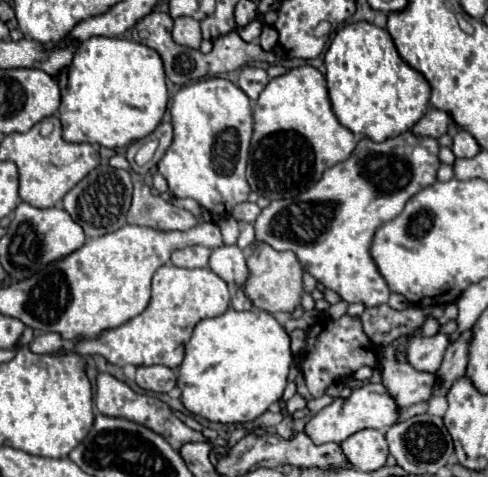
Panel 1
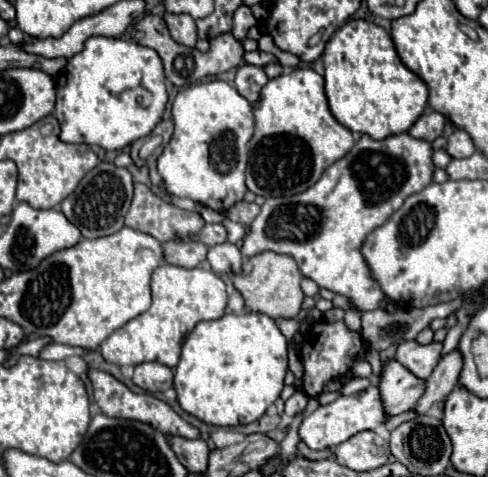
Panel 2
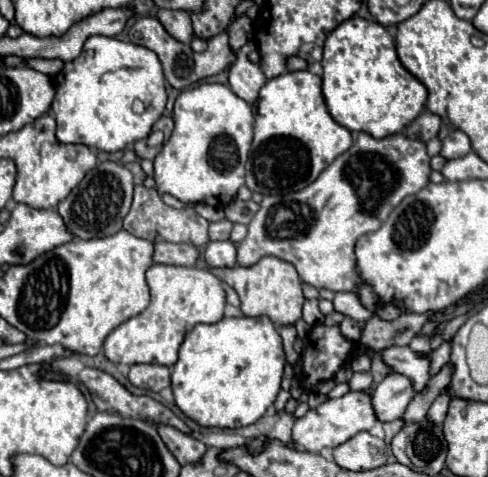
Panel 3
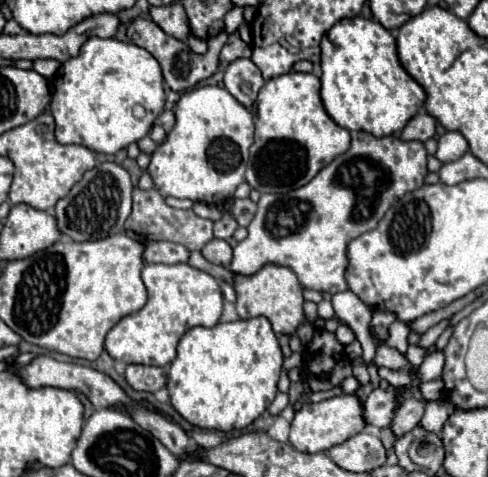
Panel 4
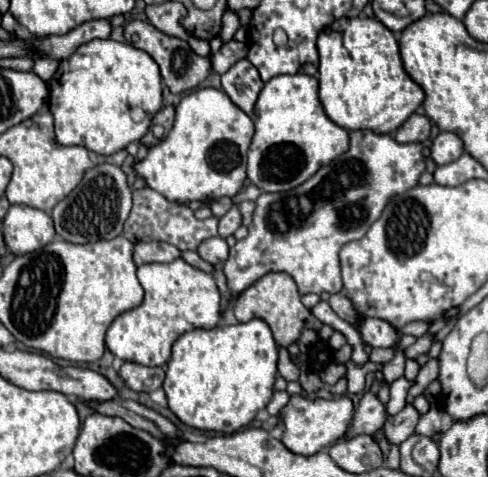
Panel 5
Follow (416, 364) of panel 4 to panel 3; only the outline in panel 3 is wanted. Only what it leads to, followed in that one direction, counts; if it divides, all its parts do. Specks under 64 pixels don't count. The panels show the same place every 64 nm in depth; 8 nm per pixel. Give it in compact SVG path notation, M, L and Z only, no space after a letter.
M422 336L422 338L412 338L410 342L410 350L418 356L426 356L430 354L430 338L428 336Z

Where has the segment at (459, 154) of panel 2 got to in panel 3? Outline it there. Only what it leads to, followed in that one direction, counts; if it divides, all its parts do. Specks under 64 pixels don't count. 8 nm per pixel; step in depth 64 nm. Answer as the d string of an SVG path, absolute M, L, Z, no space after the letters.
M452 130L444 140L442 140L442 150L440 150L440 156L446 158L446 160L452 160L452 158L460 158L460 156L466 156L470 152L470 140L464 132L460 130Z

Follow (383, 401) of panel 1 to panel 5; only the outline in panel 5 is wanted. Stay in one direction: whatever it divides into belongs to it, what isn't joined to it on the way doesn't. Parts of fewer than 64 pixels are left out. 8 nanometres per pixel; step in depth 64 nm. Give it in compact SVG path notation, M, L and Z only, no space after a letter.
M292 394L288 404L280 410L278 424L284 426L282 444L294 454L312 456L322 448L336 444L344 436L348 424L352 422L352 412L354 412L352 400L346 396L334 400L322 400L322 398L308 398L304 394Z

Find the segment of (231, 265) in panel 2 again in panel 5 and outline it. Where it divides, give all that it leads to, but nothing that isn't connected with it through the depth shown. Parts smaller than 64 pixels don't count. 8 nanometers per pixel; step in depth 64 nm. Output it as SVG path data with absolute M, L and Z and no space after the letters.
M214 236L214 238L204 240L204 242L198 246L196 252L200 254L202 260L206 260L206 262L210 262L210 264L224 264L224 260L228 258L228 244L226 244L224 238Z

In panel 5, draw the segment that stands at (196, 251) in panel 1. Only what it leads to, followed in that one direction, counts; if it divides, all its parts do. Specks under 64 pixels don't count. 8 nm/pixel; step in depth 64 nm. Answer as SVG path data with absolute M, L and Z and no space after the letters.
M134 242L134 264L142 266L148 262L172 262L180 258L180 250L166 242Z

